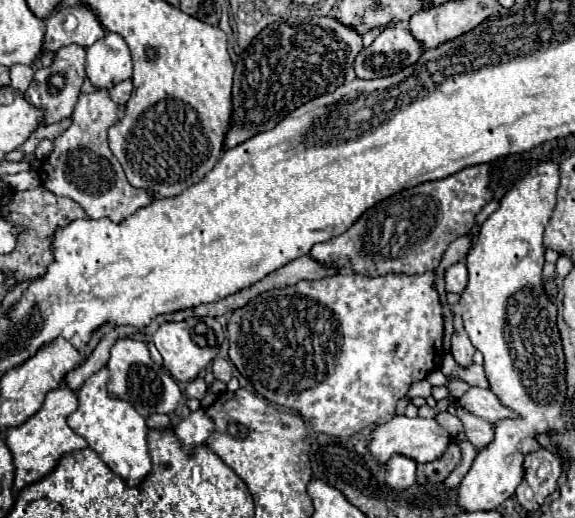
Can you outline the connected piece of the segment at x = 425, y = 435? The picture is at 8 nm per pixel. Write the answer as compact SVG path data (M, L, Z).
M395 416L387 424L381 424L373 430L369 450L379 462L387 462L393 454L403 454L403 456L413 458L415 462L423 464L423 462L433 462L439 456L443 456L443 452L447 450L449 444L451 444L451 434L443 426L439 426L437 420L427 420L427 418L419 418L419 416L417 418Z

